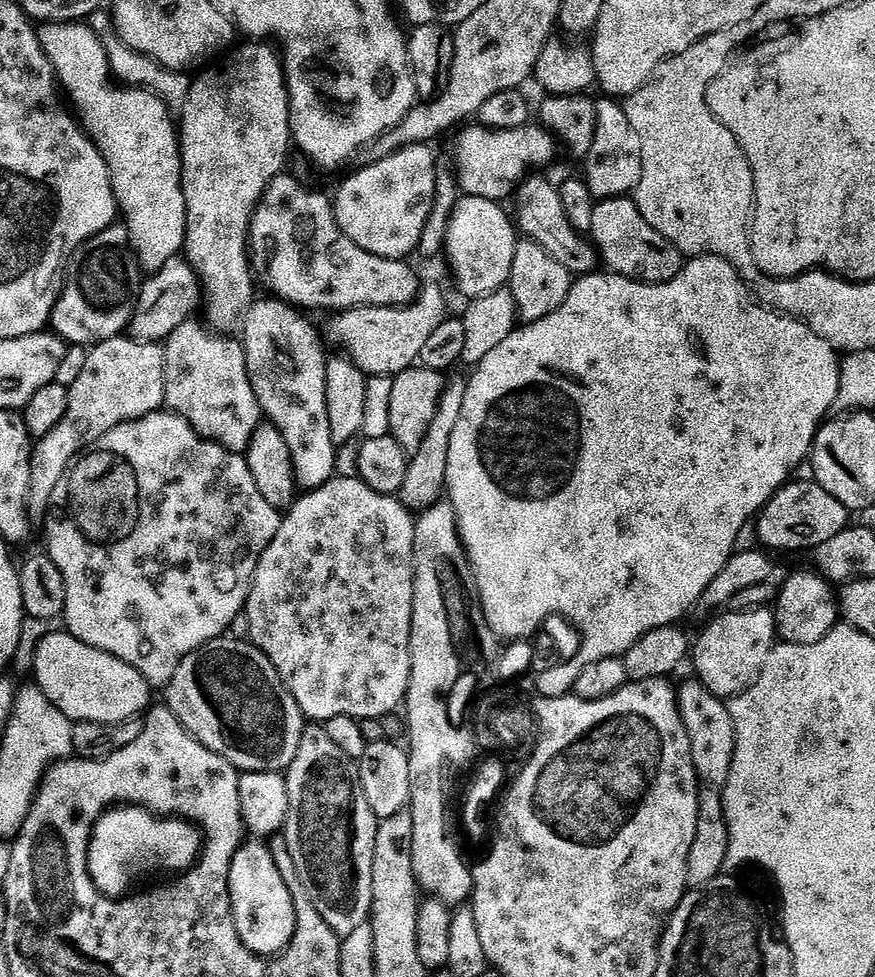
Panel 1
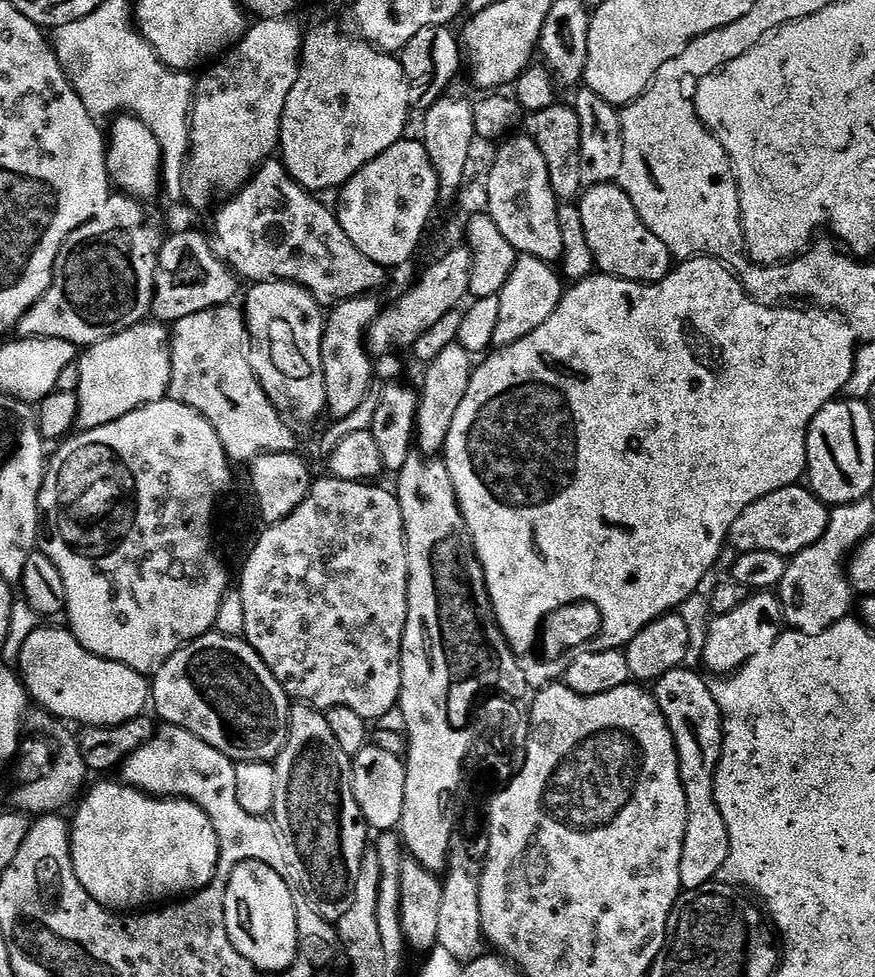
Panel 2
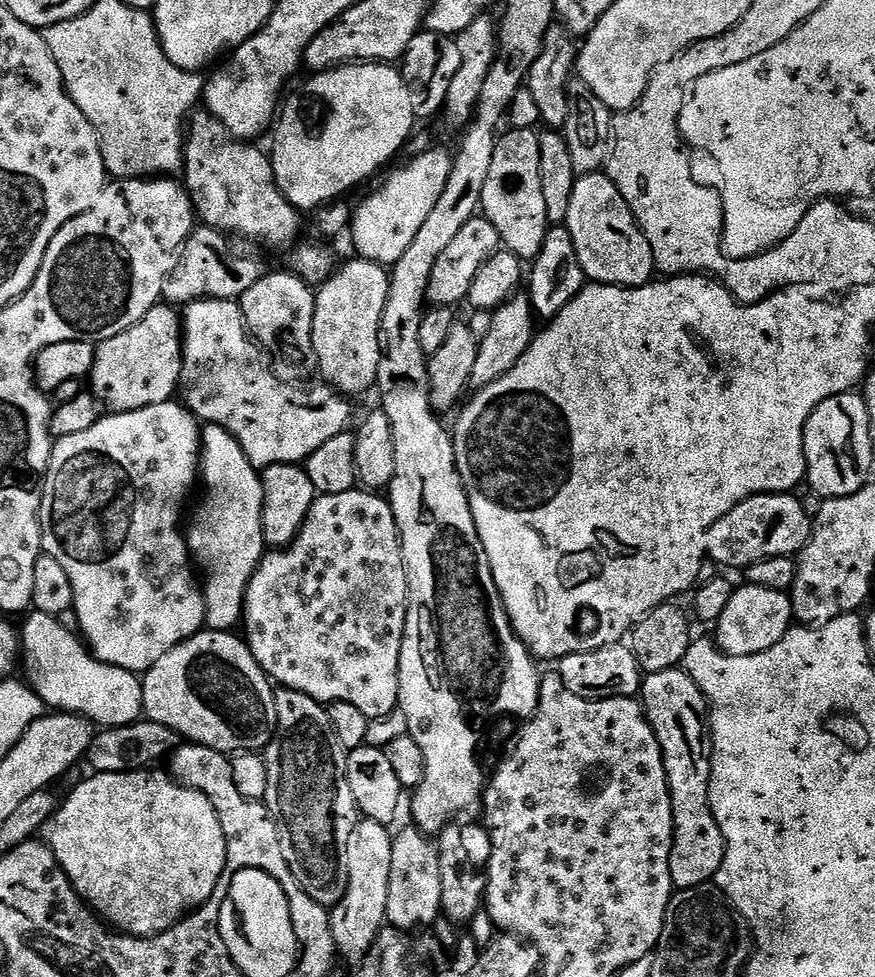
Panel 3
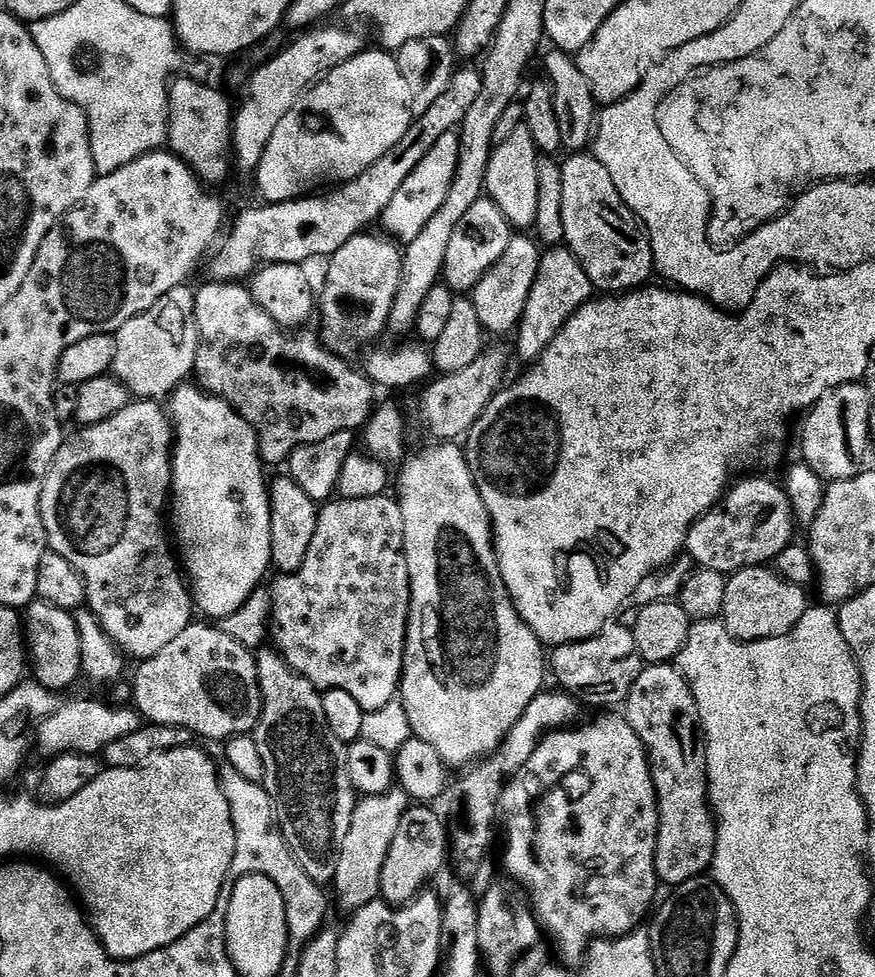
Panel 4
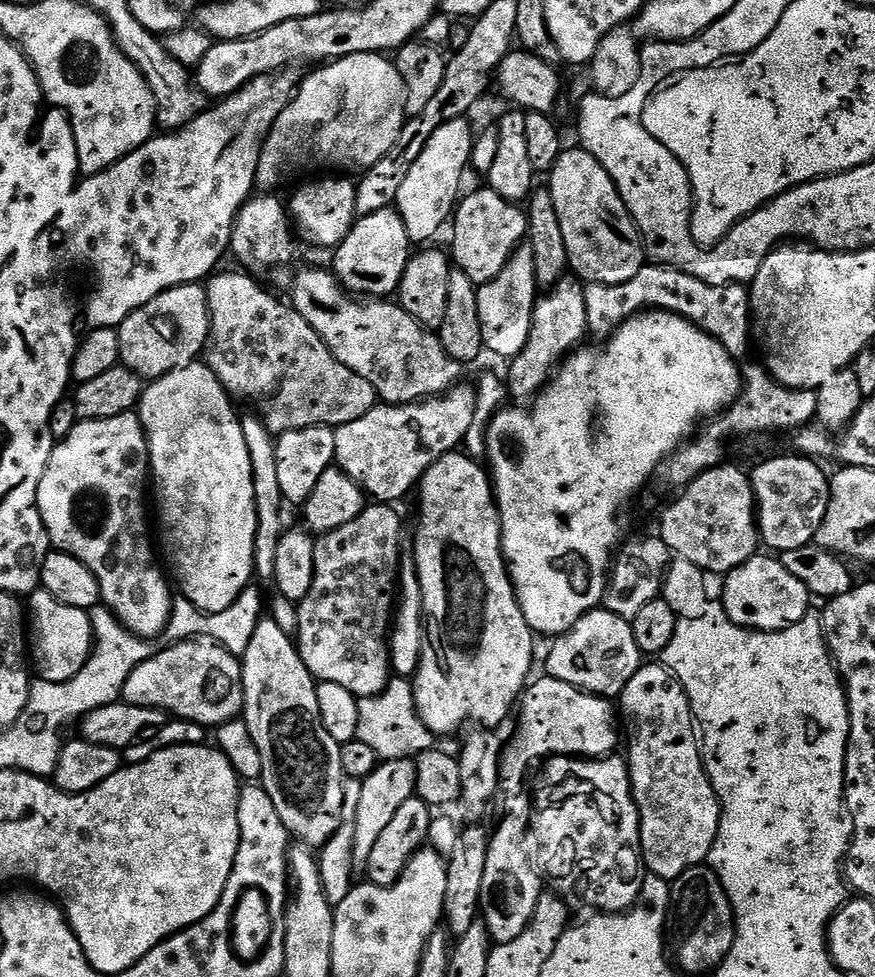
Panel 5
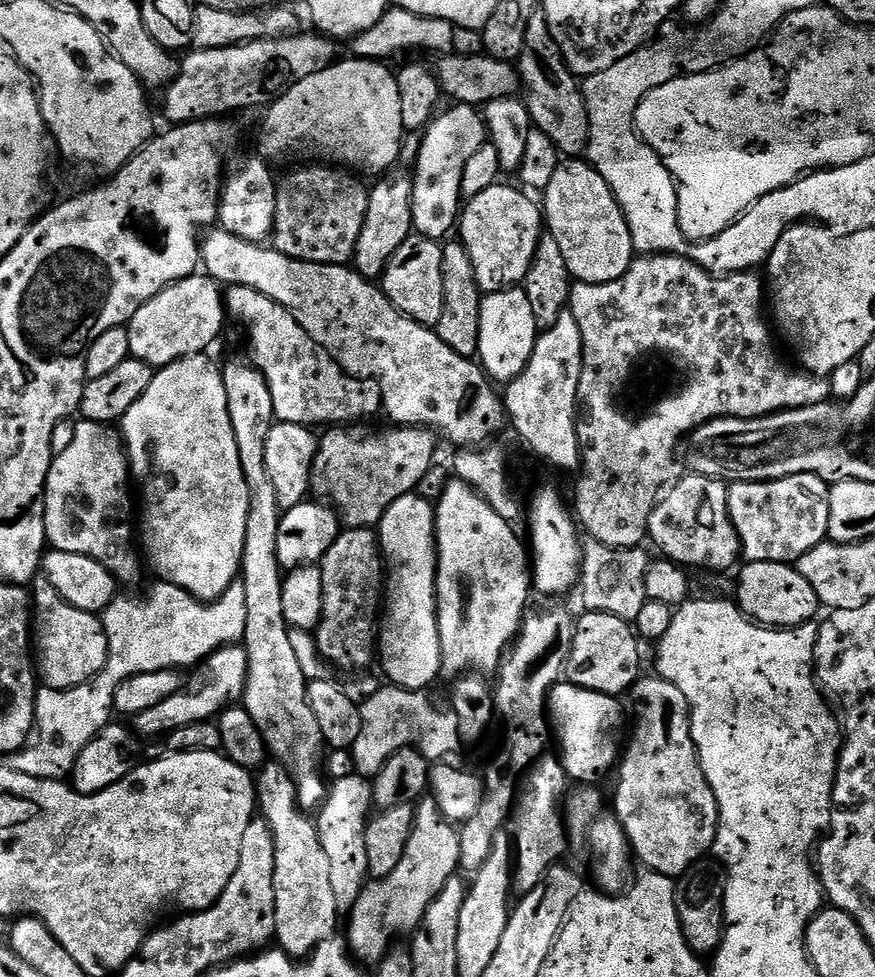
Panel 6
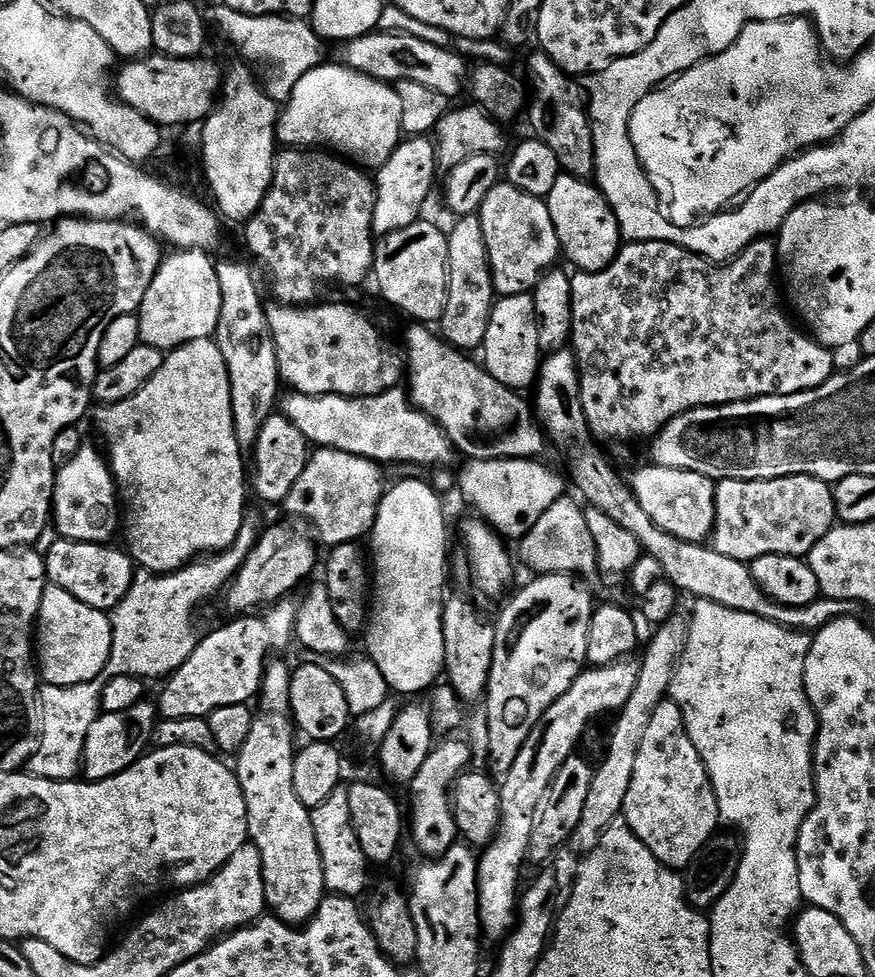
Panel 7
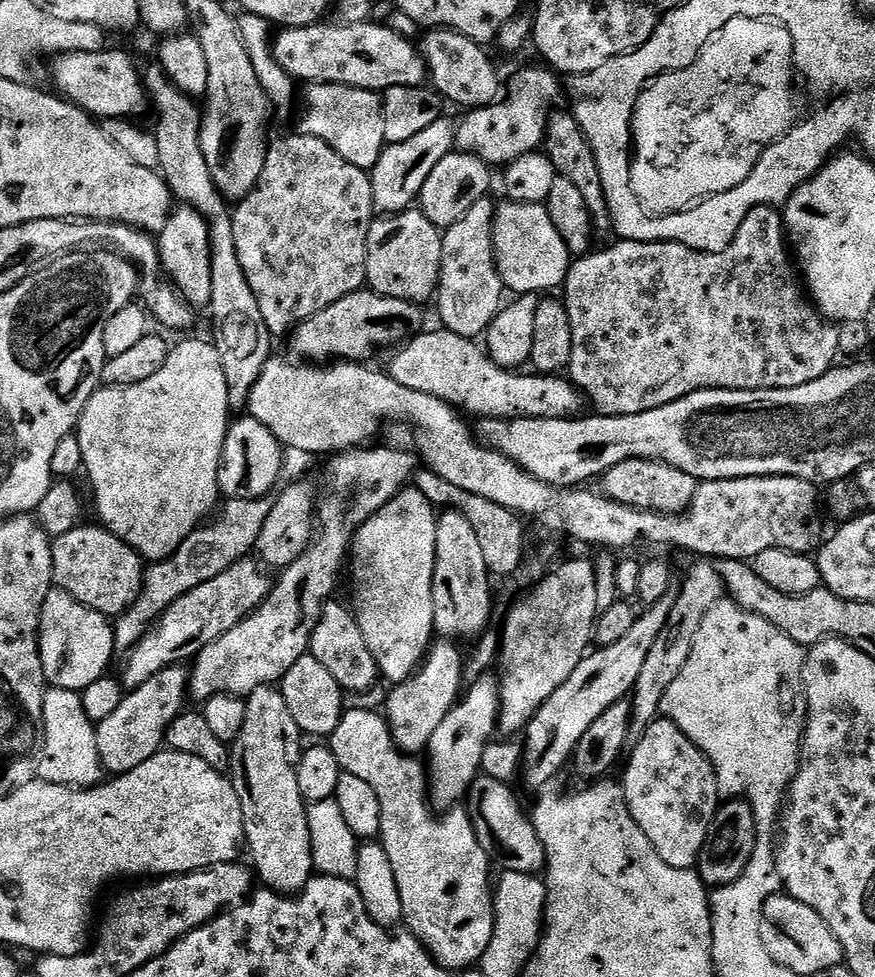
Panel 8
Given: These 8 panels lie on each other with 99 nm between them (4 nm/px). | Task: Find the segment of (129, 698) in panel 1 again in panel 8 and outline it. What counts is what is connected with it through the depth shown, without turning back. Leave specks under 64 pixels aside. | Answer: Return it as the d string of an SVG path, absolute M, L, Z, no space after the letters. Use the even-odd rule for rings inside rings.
M55 586L51 588L46 594L46 602L42 606L40 615L40 657L45 681L51 687L65 688L67 692L83 692L94 682L105 679L107 672L104 671L112 660L112 652L116 651L116 634L109 617L90 610L85 604L66 594L66 590Z

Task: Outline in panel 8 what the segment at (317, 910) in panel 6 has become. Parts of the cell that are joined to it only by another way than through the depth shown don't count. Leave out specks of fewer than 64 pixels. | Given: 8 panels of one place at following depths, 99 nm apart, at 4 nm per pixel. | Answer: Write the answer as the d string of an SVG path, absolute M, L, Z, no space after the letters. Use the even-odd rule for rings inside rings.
M279 687L254 690L244 705L246 720L238 738L230 745L227 771L232 772L230 783L241 806L246 852L252 855L251 867L265 889L295 894L314 875L308 809L296 777L302 755L302 733Z

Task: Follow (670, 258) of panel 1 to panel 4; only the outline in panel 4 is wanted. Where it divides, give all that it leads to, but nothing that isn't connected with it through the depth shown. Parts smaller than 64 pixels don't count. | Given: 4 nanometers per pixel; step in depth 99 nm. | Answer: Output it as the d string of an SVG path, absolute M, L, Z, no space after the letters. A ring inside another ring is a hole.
M572 154L568 161L560 164L562 170L562 226L564 227L564 244L578 258L586 278L590 278L593 289L604 294L623 294L639 290L653 279L652 247L648 244L647 235L638 223L632 211L622 202L622 194L614 186L606 166L598 162L591 154Z

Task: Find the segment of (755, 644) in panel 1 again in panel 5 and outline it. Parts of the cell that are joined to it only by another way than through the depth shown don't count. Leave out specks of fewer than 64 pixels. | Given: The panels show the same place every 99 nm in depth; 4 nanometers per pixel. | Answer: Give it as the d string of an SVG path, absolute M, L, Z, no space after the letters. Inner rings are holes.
M757 554L751 556L742 566L730 570L723 577L724 580L724 601L722 607L734 623L743 628L753 628L756 632L781 632L783 628L794 626L806 618L806 614L813 607L814 597L790 570L786 570L783 559L772 554Z

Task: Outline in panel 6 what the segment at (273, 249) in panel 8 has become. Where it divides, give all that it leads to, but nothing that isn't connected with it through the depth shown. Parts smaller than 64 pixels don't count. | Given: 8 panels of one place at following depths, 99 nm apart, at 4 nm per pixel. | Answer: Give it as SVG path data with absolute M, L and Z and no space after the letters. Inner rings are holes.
M316 162L311 166L300 166L289 174L285 180L279 181L276 189L276 213L274 214L274 226L272 227L272 235L270 237L271 247L277 248L282 254L286 254L290 258L298 258L306 262L318 262L319 264L348 264L355 257L356 247L358 246L358 234L362 234L362 222L366 222L366 210L368 209L369 189L364 188L365 181L359 175L353 174L351 171L345 170L339 166L325 166L323 163Z

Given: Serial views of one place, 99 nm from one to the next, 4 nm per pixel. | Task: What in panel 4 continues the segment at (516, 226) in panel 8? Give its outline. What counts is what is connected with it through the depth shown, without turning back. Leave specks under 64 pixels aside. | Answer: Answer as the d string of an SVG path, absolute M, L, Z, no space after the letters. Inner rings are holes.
M482 198L474 202L474 206L470 206L470 210L462 217L462 222L454 226L454 234L450 237L450 246L446 250L443 283L447 284L453 293L471 293L495 263L507 254L513 237L512 225L493 200Z

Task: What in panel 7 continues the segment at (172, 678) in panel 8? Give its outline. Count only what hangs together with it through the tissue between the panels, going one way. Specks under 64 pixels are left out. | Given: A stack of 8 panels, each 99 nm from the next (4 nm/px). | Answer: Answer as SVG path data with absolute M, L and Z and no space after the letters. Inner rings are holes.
M155 703L135 704L128 712L104 712L97 715L94 726L86 738L82 772L89 781L105 780L122 774L149 751L152 732L158 723L158 708Z

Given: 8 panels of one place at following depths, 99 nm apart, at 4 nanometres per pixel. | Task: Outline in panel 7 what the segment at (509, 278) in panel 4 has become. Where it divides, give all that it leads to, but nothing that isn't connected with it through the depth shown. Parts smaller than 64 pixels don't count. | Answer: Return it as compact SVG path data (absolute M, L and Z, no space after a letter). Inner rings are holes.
M531 293L501 297L493 305L490 326L487 327L482 349L483 367L498 382L513 391L523 391L535 383L542 353L538 338L537 314Z

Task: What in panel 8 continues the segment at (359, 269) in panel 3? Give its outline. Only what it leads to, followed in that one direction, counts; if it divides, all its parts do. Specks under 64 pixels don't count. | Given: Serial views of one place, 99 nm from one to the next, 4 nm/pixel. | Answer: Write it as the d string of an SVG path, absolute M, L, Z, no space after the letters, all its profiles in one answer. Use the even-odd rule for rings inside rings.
M441 118L434 122L434 126L426 126L422 134L414 134L401 144L388 144L384 153L378 158L378 162L370 170L372 178L372 193L374 194L374 206L380 214L395 214L409 211L412 204L421 199L426 178L434 174L434 166L442 162L456 148L456 124Z

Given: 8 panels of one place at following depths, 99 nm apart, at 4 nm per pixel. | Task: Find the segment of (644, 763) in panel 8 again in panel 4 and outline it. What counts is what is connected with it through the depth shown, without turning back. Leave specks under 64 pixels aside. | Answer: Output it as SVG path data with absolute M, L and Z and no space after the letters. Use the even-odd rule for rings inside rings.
M649 664L638 674L622 712L643 742L652 771L660 815L656 879L661 885L685 884L711 869L716 849L717 823L708 803L706 746L694 694L679 668Z

